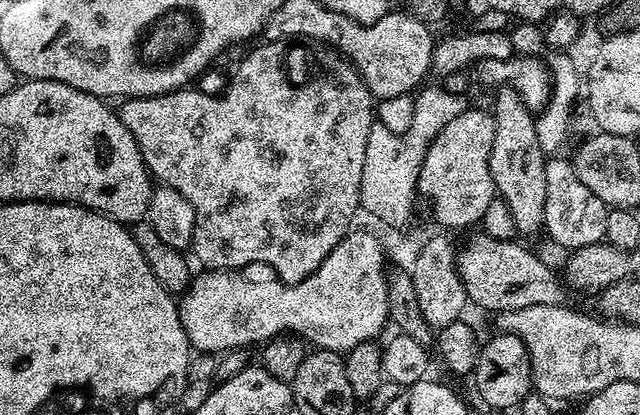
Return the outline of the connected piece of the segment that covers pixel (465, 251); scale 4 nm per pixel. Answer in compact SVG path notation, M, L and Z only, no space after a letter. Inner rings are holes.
M480 230L477 231L477 236L472 236L465 242L464 248L462 244L456 257L456 271L462 278L469 301L473 305L477 304L478 307L485 308L488 312L493 312L493 314L522 310L526 306L567 305L570 292L565 281L557 273L556 277L530 249L523 248L518 241L520 240L516 238L498 240L493 236L487 236L483 230Z

